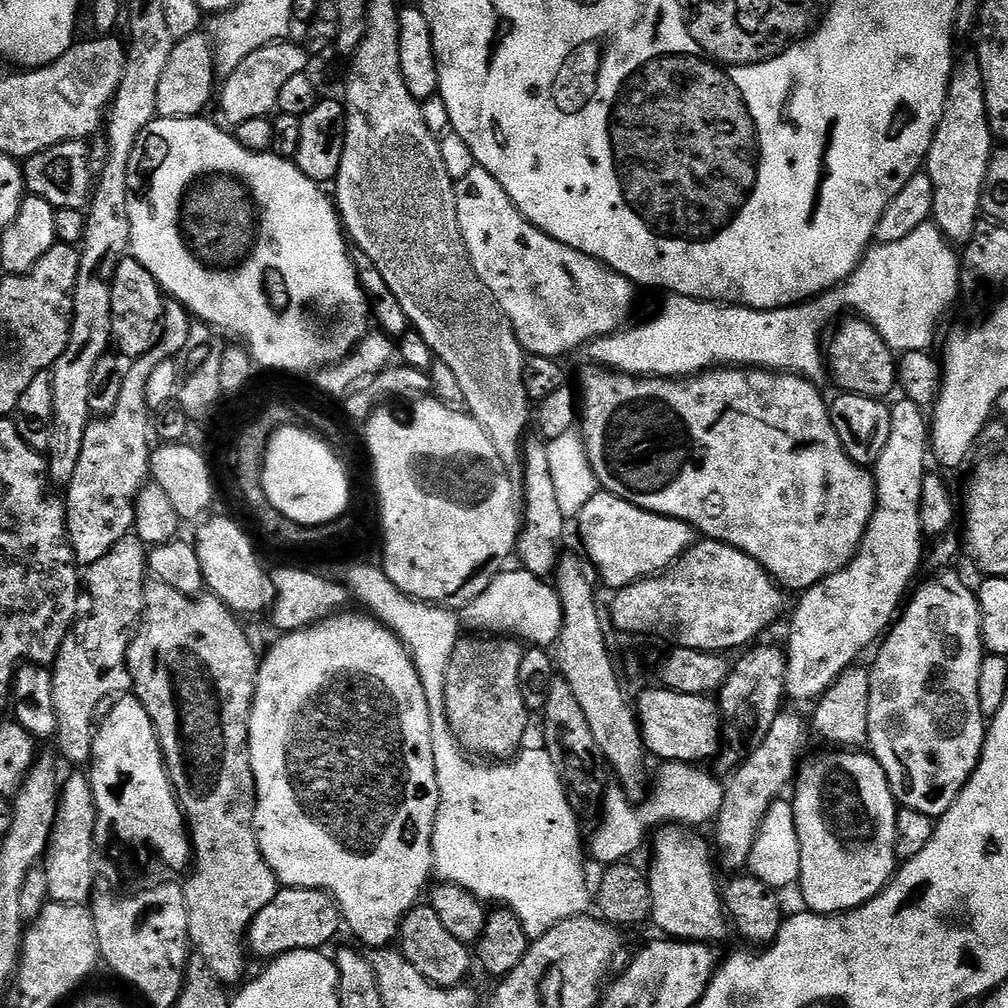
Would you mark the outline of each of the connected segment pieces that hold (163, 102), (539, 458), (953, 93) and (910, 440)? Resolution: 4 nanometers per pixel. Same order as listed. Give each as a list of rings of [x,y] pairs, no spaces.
[[[203,31],[177,40],[174,50],[170,50],[170,62],[158,82],[158,106],[156,115],[160,118],[186,120],[196,118],[208,103],[213,103],[218,92],[218,73],[216,71],[216,50],[212,41]]]
[[[525,439],[524,441],[524,478],[522,481],[522,523],[518,541],[518,560],[522,568],[541,578],[556,575],[564,549],[564,524],[566,518],[558,506],[558,497],[554,490],[554,478],[550,474],[550,461],[547,458],[547,443],[543,439]]]
[[[969,54],[952,69],[946,106],[926,161],[926,171],[934,186],[932,220],[953,245],[966,245],[981,219],[984,183],[993,151],[994,137],[988,121],[982,70],[977,57]]]
[[[900,398],[897,399],[897,404],[891,405],[892,413],[890,414],[890,439],[886,441],[886,450],[882,450],[882,454],[878,458],[878,462],[874,466],[874,479],[876,481],[876,508],[872,511],[872,517],[868,519],[866,526],[866,534],[860,543],[860,549],[856,551],[855,558],[850,561],[842,570],[838,570],[834,574],[830,574],[822,582],[818,582],[812,588],[807,588],[806,591],[799,597],[800,600],[796,604],[796,609],[792,612],[792,621],[788,624],[788,644],[786,643],[786,655],[788,661],[786,662],[786,686],[784,687],[785,697],[789,701],[792,700],[796,704],[808,704],[820,699],[826,694],[826,690],[830,690],[830,686],[838,677],[840,677],[847,668],[853,667],[857,663],[856,660],[872,643],[875,645],[887,633],[888,629],[892,627],[894,621],[897,619],[898,613],[901,611],[902,605],[905,603],[906,597],[909,595],[910,587],[908,583],[916,576],[916,567],[920,564],[920,559],[925,559],[926,548],[924,552],[924,543],[926,537],[922,526],[920,525],[920,499],[922,498],[922,482],[924,481],[926,473],[929,471],[928,460],[930,464],[930,420],[925,409],[919,408],[914,402]]]

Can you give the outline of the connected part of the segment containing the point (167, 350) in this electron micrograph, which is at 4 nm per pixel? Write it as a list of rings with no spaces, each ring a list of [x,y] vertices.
[[[168,302],[163,305],[162,327],[158,332],[158,339],[148,352],[133,359],[124,369],[122,378],[122,398],[118,398],[118,406],[108,416],[93,419],[86,430],[86,438],[82,438],[82,455],[78,457],[78,466],[74,469],[74,478],[66,486],[66,522],[68,523],[68,537],[76,555],[77,565],[87,566],[98,562],[98,558],[106,558],[122,538],[126,538],[136,526],[136,500],[144,485],[149,483],[152,471],[153,437],[150,435],[150,409],[146,402],[146,383],[150,382],[150,374],[162,362],[175,360],[182,350],[190,329],[194,323],[187,308],[181,304]]]

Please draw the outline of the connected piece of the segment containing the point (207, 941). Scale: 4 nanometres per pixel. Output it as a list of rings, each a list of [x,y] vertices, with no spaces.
[[[153,579],[144,589],[144,615],[142,628],[144,632],[132,637],[132,645],[128,651],[128,669],[132,675],[132,687],[137,700],[142,702],[146,714],[150,714],[150,722],[156,727],[156,737],[160,743],[160,749],[164,755],[164,765],[168,767],[168,777],[172,779],[172,786],[176,789],[176,801],[180,803],[180,809],[184,811],[185,821],[190,829],[190,839],[194,853],[194,863],[191,865],[192,877],[183,881],[184,897],[186,898],[186,910],[190,914],[190,934],[188,935],[191,947],[195,955],[206,958],[206,966],[216,976],[221,985],[239,985],[245,979],[244,971],[248,968],[249,949],[246,947],[246,937],[252,920],[262,910],[269,906],[278,891],[278,881],[274,870],[264,860],[262,850],[256,841],[256,827],[254,826],[254,814],[256,813],[256,779],[250,762],[250,746],[248,745],[248,723],[252,717],[252,703],[256,697],[256,679],[260,669],[258,652],[252,649],[244,628],[239,624],[237,613],[224,605],[217,596],[201,594],[195,598],[186,594],[178,594],[174,586],[166,586],[161,580]]]

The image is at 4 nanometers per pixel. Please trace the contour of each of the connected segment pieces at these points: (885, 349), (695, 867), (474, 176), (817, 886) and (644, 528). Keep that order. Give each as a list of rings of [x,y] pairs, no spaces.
[[[859,318],[851,319],[841,319],[835,325],[837,328],[832,341],[829,344],[827,341],[826,368],[830,373],[830,380],[832,376],[833,382],[840,387],[841,393],[849,392],[859,396],[869,396],[875,400],[884,400],[892,391],[895,393],[898,388],[896,382],[897,353],[892,351],[890,345],[882,338],[882,334],[874,330],[870,321]]]
[[[664,826],[655,833],[656,857],[652,860],[652,872],[648,876],[648,884],[652,887],[651,923],[657,924],[665,937],[681,942],[717,942],[724,936],[724,920],[726,924],[726,916],[722,911],[722,892],[719,887],[716,889],[716,876],[712,873],[714,856],[709,841],[707,844],[696,832],[699,831],[688,826]]]
[[[472,166],[472,169],[465,174],[464,177],[455,181],[456,201],[458,202],[458,226],[462,226],[462,238],[466,238],[466,250],[470,250],[470,258],[474,270],[478,274],[478,278],[482,278],[482,282],[492,292],[492,297],[496,299],[500,305],[501,312],[504,313],[507,321],[511,324],[514,334],[518,338],[518,342],[524,347],[525,353],[533,356],[555,356],[564,358],[567,352],[572,352],[575,348],[583,349],[589,342],[600,339],[601,336],[610,336],[613,332],[621,331],[629,323],[628,320],[632,316],[632,303],[636,300],[637,285],[627,280],[625,276],[619,276],[612,268],[608,268],[601,260],[590,258],[586,254],[582,254],[578,250],[574,250],[570,246],[566,246],[562,242],[558,242],[554,238],[550,238],[550,234],[546,234],[542,230],[535,228],[521,212],[516,209],[514,202],[510,198],[510,194],[506,194],[506,190],[502,190],[502,186],[498,186],[498,182],[485,168]]]
[[[824,750],[821,756],[816,756],[811,760],[811,758],[805,759],[803,761],[802,767],[794,781],[794,792],[796,788],[796,800],[791,801],[792,809],[794,810],[794,818],[796,819],[796,825],[798,826],[798,842],[800,843],[800,871],[802,873],[798,881],[798,889],[800,888],[800,896],[804,899],[803,907],[809,912],[816,912],[819,916],[834,916],[838,912],[853,912],[856,908],[861,908],[866,902],[870,902],[878,893],[881,892],[887,885],[889,880],[892,879],[894,873],[898,868],[898,861],[896,858],[896,847],[894,846],[894,830],[896,829],[896,814],[898,811],[898,805],[896,803],[895,796],[892,795],[892,787],[890,782],[886,778],[886,770],[882,770],[882,766],[877,762],[875,756],[869,754],[864,750]]]
[[[597,490],[594,498],[586,502],[578,523],[583,555],[590,561],[595,575],[599,579],[601,576],[605,586],[611,590],[667,572],[698,540],[697,533],[686,522],[654,514],[603,490]]]

